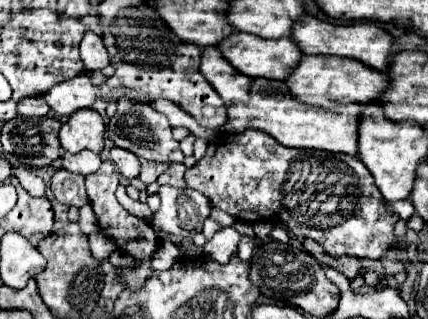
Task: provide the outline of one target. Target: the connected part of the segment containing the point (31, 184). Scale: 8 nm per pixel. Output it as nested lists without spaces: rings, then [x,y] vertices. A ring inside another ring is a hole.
[[[18,168],[18,170],[16,170],[16,178],[20,180],[22,188],[24,188],[26,192],[30,192],[32,196],[44,196],[44,194],[46,194],[46,186],[44,186],[44,182],[42,182],[40,176]]]

